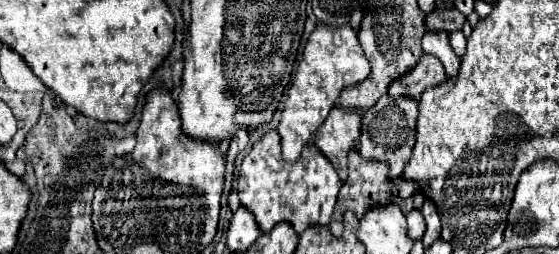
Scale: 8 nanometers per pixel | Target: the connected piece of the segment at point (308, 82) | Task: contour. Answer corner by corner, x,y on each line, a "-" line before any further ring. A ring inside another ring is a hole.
318,23
306,41
302,59
298,61
292,87
288,89
286,105
282,109
278,133
282,139
284,159
288,159
290,163
296,161
304,145
308,145
310,137
316,133
316,129
326,119
332,105
336,105
340,91
348,85
364,81
368,75
370,75
370,63
362,51
356,31
350,25
332,27
332,25

